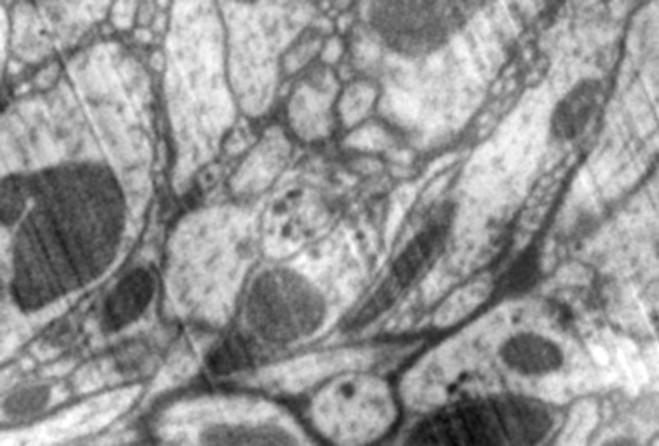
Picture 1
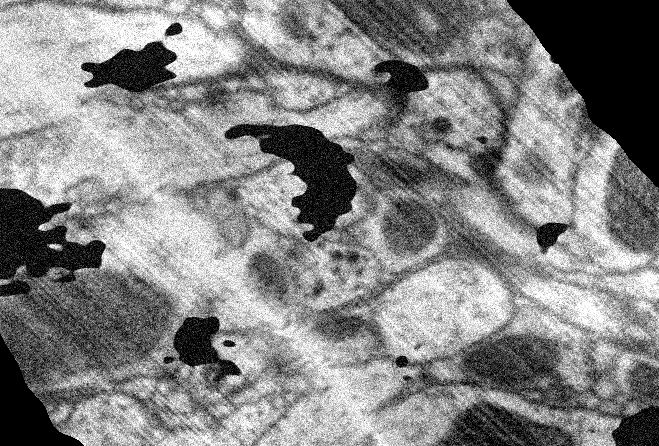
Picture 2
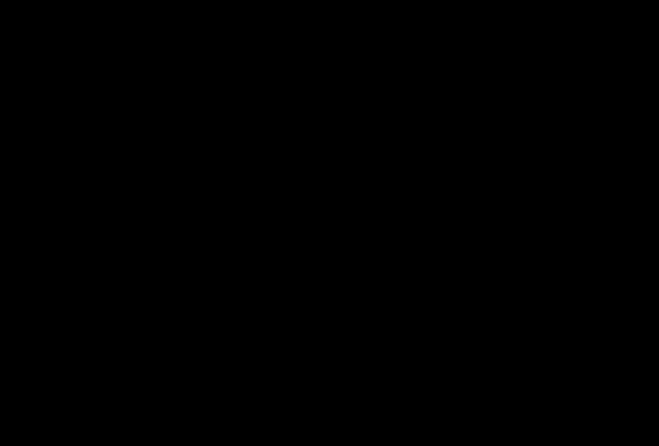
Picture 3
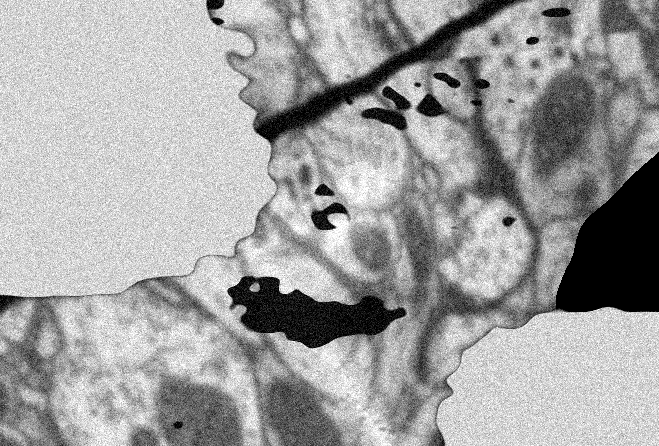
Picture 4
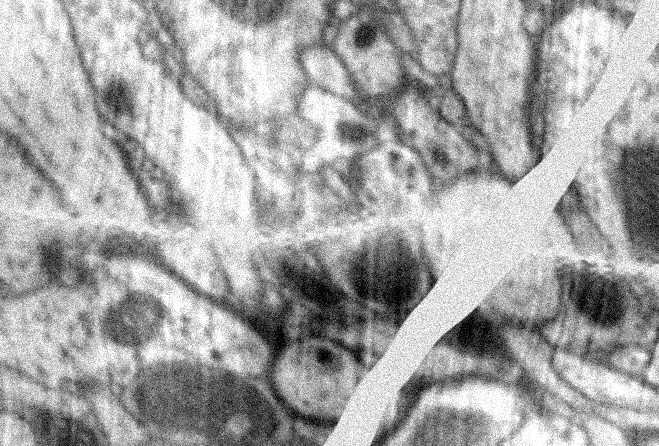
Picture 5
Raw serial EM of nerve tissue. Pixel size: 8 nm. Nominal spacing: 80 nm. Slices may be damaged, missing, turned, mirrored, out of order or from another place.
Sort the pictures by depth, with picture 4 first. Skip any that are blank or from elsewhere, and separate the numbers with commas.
4, 2, 5, 1

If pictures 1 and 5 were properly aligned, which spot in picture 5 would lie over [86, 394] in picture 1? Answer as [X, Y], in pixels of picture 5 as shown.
[620, 368]

